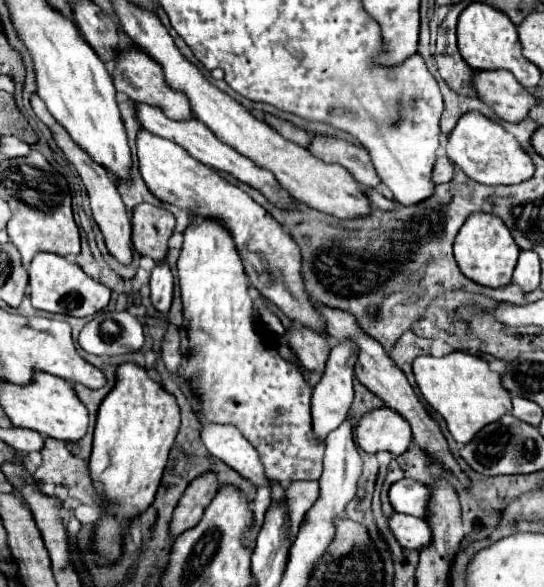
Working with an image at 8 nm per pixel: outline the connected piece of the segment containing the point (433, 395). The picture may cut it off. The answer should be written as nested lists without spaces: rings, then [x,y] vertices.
[[[453,351],[445,357],[423,355],[413,361],[413,375],[425,401],[441,413],[449,433],[459,445],[465,445],[475,433],[511,411],[511,395],[501,389],[499,375],[493,373],[485,359],[463,351]]]

